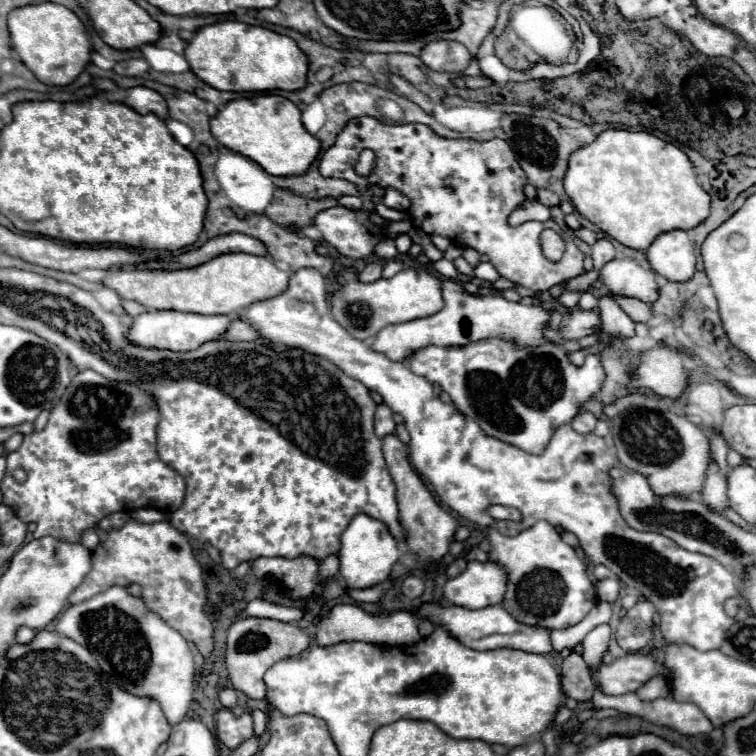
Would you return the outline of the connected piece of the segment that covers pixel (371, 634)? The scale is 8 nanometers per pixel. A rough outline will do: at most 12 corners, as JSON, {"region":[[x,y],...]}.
{"region":[[336,605],[316,625],[316,643],[409,646],[418,619],[408,611],[370,615]]}

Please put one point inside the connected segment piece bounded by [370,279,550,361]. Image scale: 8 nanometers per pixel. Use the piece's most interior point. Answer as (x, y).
(465, 318)

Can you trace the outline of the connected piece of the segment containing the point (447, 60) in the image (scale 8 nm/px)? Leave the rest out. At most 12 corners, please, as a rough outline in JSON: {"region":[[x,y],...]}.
{"region":[[434,41],[420,59],[434,71],[462,73],[472,55],[458,41]]}

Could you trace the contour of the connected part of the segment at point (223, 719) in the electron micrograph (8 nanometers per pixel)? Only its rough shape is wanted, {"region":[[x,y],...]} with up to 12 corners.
{"region":[[216,713],[218,739],[232,751],[254,735],[250,715]]}

